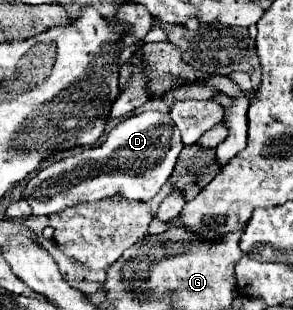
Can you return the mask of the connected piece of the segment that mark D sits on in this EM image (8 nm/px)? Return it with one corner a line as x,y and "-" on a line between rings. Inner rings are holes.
141,112
119,122
107,134
103,144
79,150
73,156
57,160
39,170
37,176
27,182
23,198
33,208
35,216
51,216
67,206
105,200
111,196
147,202
169,180
181,148
183,142
179,138
179,130
171,126
169,114

